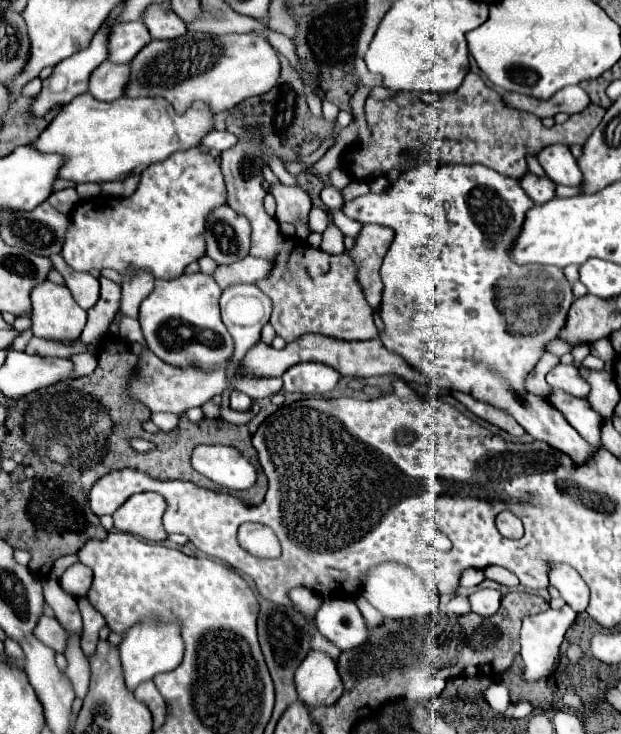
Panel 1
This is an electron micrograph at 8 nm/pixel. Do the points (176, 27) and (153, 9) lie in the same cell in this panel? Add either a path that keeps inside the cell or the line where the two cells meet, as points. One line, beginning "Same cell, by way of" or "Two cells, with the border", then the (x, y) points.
Same cell, by way of (166, 20)

